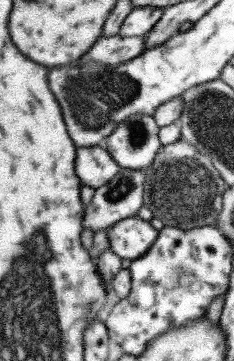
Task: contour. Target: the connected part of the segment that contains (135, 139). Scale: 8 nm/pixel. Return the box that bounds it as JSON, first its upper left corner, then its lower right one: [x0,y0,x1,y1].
[104,115,161,170]

